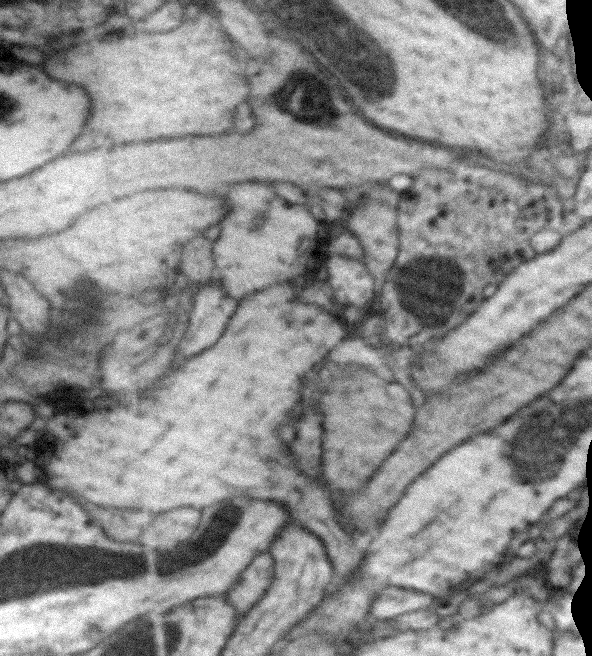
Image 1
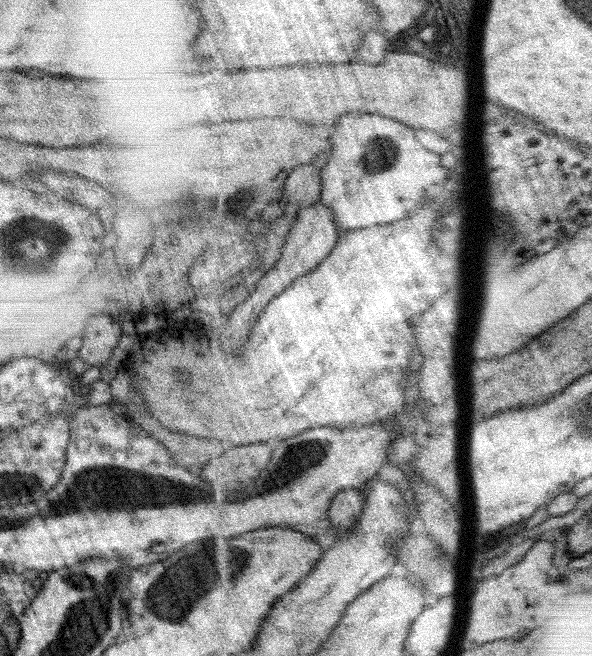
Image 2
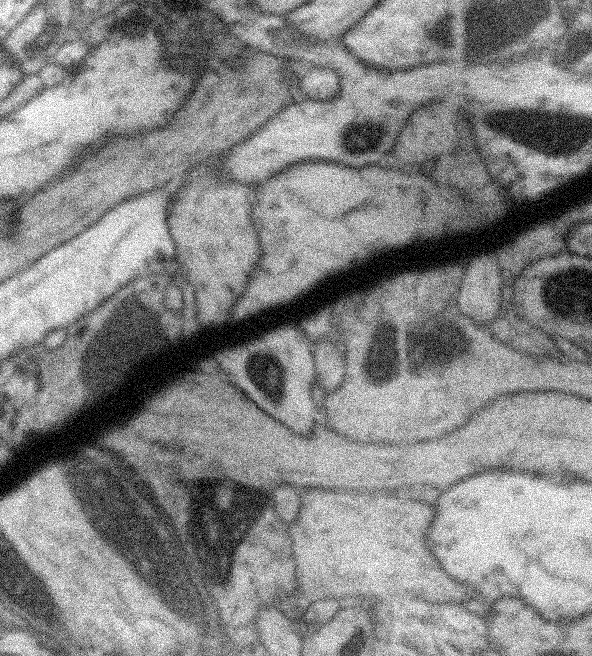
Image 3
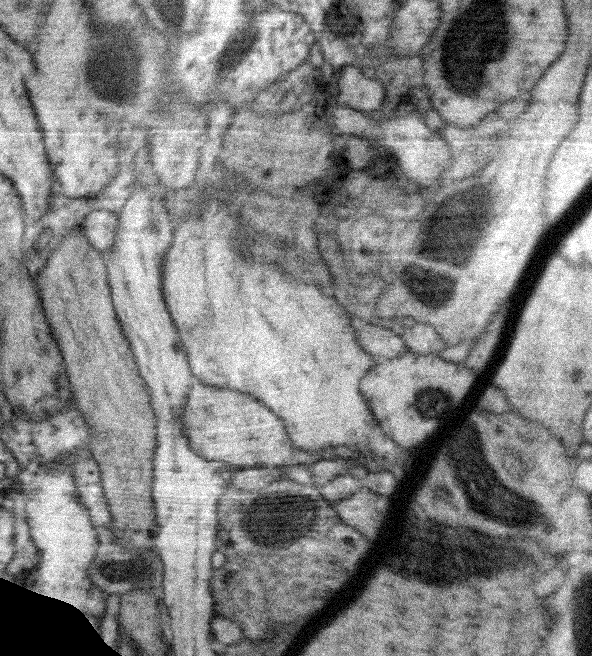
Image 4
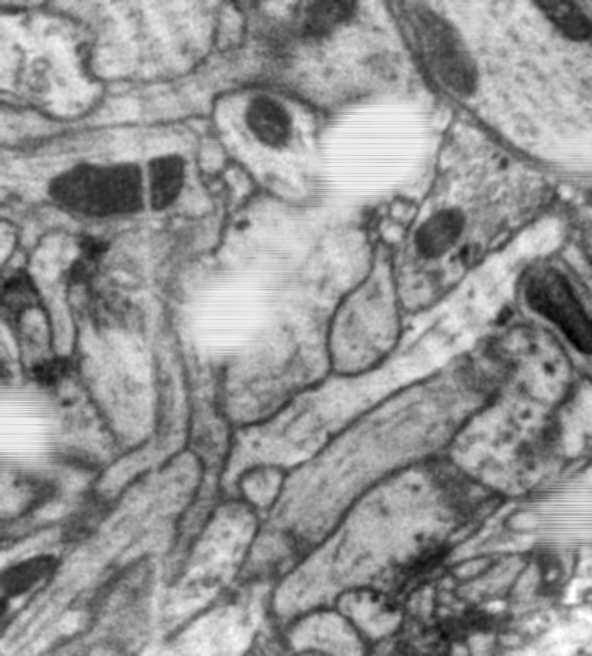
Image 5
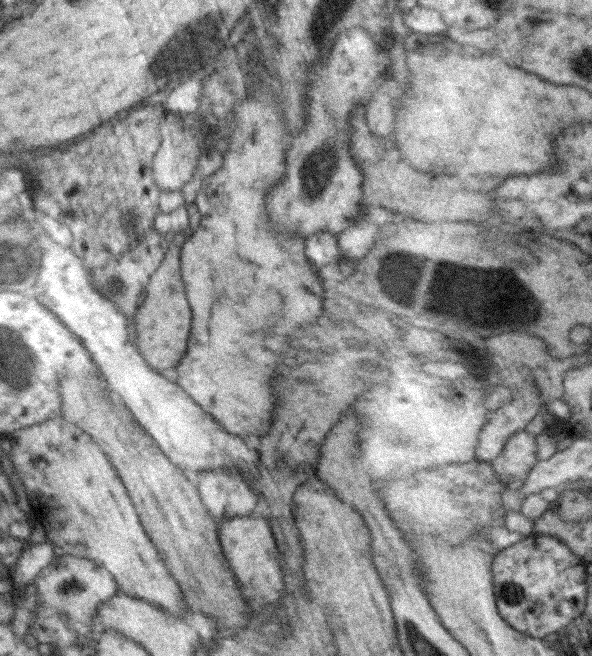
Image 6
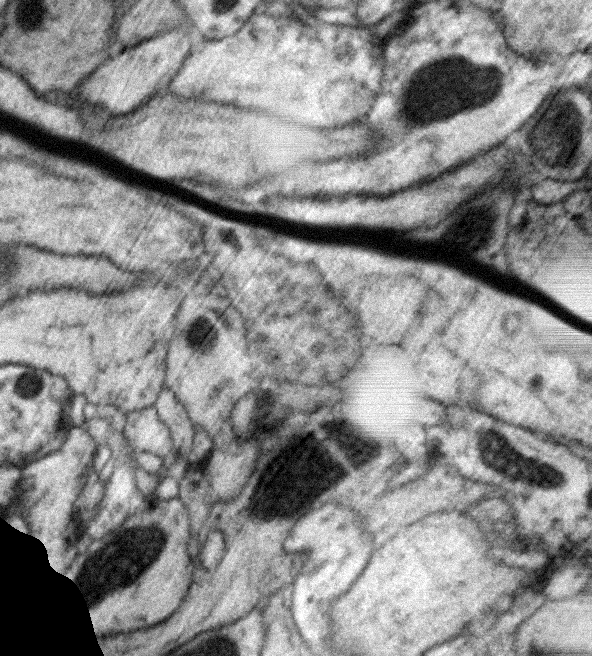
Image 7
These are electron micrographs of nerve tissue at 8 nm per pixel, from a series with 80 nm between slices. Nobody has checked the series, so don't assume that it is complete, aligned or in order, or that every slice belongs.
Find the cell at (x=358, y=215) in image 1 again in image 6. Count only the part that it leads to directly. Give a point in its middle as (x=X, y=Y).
(x=178, y=152)

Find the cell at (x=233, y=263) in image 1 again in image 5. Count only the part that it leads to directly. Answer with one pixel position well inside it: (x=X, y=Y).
(x=267, y=133)

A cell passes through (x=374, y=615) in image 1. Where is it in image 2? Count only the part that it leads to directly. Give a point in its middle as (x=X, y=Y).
(x=326, y=354)

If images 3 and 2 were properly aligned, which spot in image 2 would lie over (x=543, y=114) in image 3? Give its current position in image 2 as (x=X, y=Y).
(x=132, y=504)

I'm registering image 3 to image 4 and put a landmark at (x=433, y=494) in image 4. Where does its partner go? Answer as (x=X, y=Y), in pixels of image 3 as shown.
(x=176, y=479)

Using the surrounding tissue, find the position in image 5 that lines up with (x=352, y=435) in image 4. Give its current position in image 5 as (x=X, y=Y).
(x=346, y=225)

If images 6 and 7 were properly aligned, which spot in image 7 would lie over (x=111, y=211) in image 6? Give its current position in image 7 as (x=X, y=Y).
(x=542, y=255)

